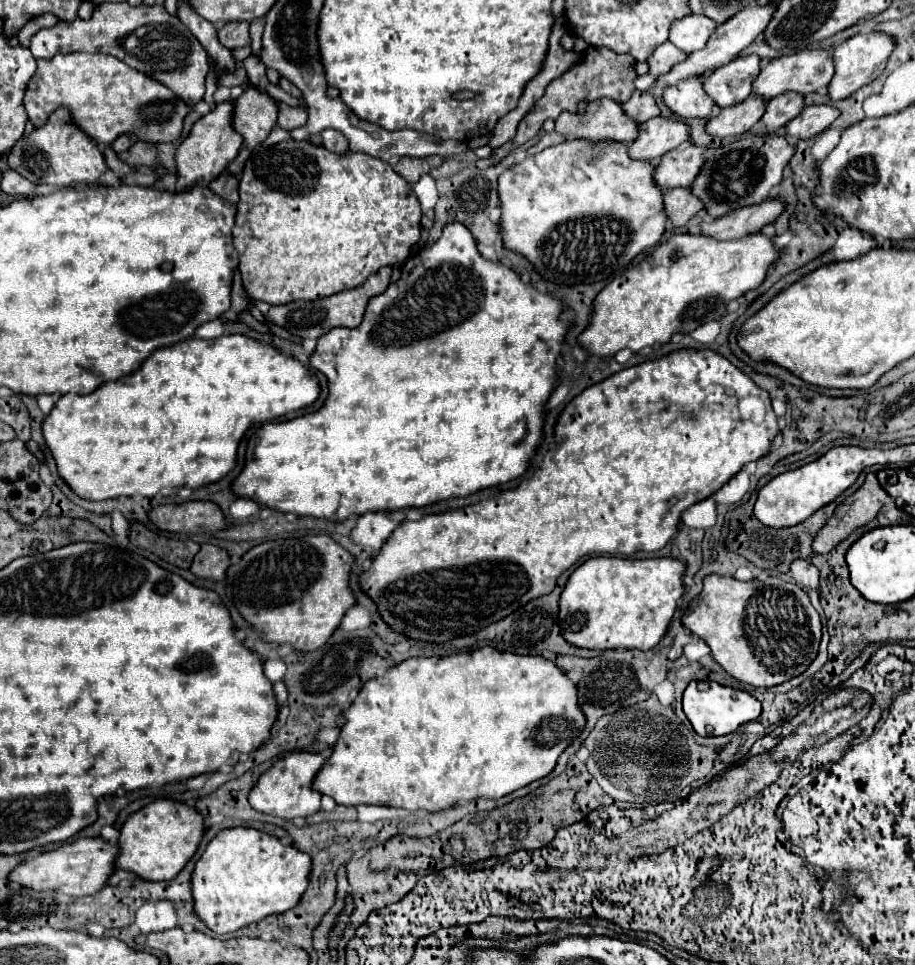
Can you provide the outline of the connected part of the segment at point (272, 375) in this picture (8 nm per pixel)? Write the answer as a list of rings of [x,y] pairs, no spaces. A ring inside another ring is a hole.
[[[246,335],[218,339],[186,339],[156,349],[134,373],[106,381],[94,393],[62,395],[42,423],[46,445],[56,461],[58,475],[82,499],[102,501],[120,495],[172,495],[178,487],[196,489],[222,479],[236,465],[238,441],[248,427],[278,419],[312,405],[320,385],[298,359],[276,351]]]

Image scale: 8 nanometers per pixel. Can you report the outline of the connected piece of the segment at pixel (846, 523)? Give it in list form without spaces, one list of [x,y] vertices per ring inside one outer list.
[[[868,473],[862,487],[854,495],[846,497],[838,505],[834,515],[826,521],[826,525],[816,533],[812,541],[814,553],[830,551],[834,545],[838,545],[838,541],[846,539],[854,529],[872,521],[882,509],[886,497],[888,493],[882,489],[876,475]]]

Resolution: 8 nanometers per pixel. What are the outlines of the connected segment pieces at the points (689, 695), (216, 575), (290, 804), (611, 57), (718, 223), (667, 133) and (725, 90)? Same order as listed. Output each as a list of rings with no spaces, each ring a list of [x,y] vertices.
[[[690,681],[684,691],[682,705],[684,705],[684,713],[686,713],[688,721],[692,723],[694,731],[702,737],[728,735],[728,733],[736,731],[742,723],[758,719],[760,711],[762,711],[760,701],[756,697],[752,697],[750,693],[718,685],[714,681]]]
[[[202,545],[196,553],[190,571],[200,579],[222,581],[226,577],[226,569],[230,565],[228,553],[216,545]]]
[[[290,753],[284,759],[278,759],[268,771],[260,775],[256,785],[252,787],[248,801],[250,805],[266,815],[274,815],[280,819],[296,819],[296,817],[308,817],[320,809],[320,795],[310,789],[310,781],[314,773],[322,767],[324,757],[318,753]]]
[[[592,47],[592,49],[588,49],[588,53],[584,55],[582,61],[578,61],[578,63],[572,65],[566,73],[562,73],[560,77],[556,77],[554,81],[550,81],[550,85],[546,87],[544,95],[536,101],[534,111],[528,113],[528,115],[520,121],[514,139],[510,139],[508,143],[500,145],[498,149],[494,149],[490,157],[476,161],[478,169],[488,169],[488,167],[496,165],[496,163],[498,163],[500,159],[504,159],[514,147],[518,147],[518,145],[526,143],[528,139],[532,139],[532,137],[540,131],[542,123],[544,123],[548,117],[556,119],[562,111],[574,113],[576,107],[578,107],[578,101],[596,101],[596,99],[602,99],[602,97],[610,97],[610,99],[614,99],[614,101],[626,103],[626,101],[630,99],[632,91],[634,91],[634,83],[632,83],[632,81],[634,81],[634,77],[636,77],[636,71],[632,69],[632,63],[634,63],[634,57],[614,53],[614,51],[606,49],[606,47],[602,47],[602,49],[594,49],[594,47]]]
[[[770,197],[764,203],[736,209],[734,213],[714,219],[712,223],[702,223],[700,229],[702,235],[712,239],[742,239],[772,223],[782,213],[782,209],[782,201]]]
[[[654,117],[646,123],[640,123],[638,131],[640,131],[638,137],[628,147],[628,155],[632,159],[644,159],[644,161],[660,159],[664,153],[676,149],[678,145],[690,139],[686,123],[666,117]]]
[[[736,57],[734,61],[714,69],[704,79],[704,91],[718,107],[730,107],[750,95],[752,81],[760,71],[760,57]]]

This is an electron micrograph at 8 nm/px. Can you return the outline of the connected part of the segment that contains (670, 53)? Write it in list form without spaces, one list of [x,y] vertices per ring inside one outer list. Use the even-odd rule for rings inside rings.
[[[666,41],[666,43],[658,45],[654,49],[654,53],[648,57],[648,73],[662,75],[662,73],[666,73],[666,69],[670,69],[670,65],[674,65],[674,61],[682,61],[682,57],[686,57],[686,53],[674,49],[674,45],[670,45]]]

